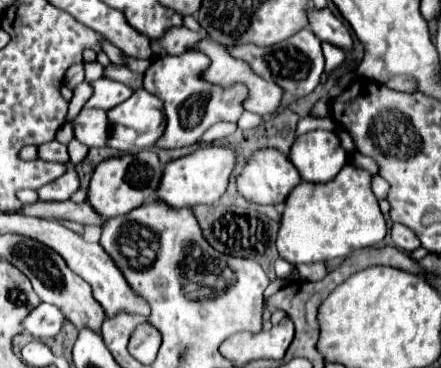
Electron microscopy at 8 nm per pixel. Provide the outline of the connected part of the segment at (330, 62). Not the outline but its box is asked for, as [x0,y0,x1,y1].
[322,42,346,72]

